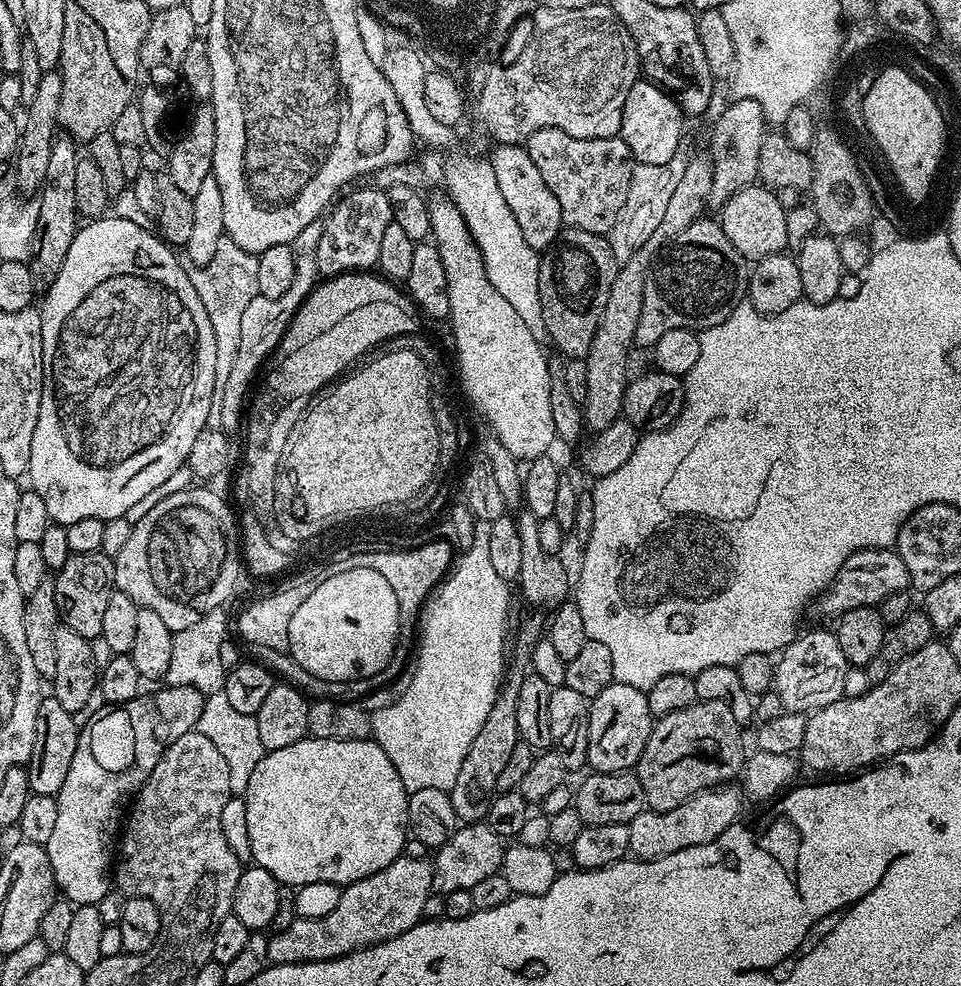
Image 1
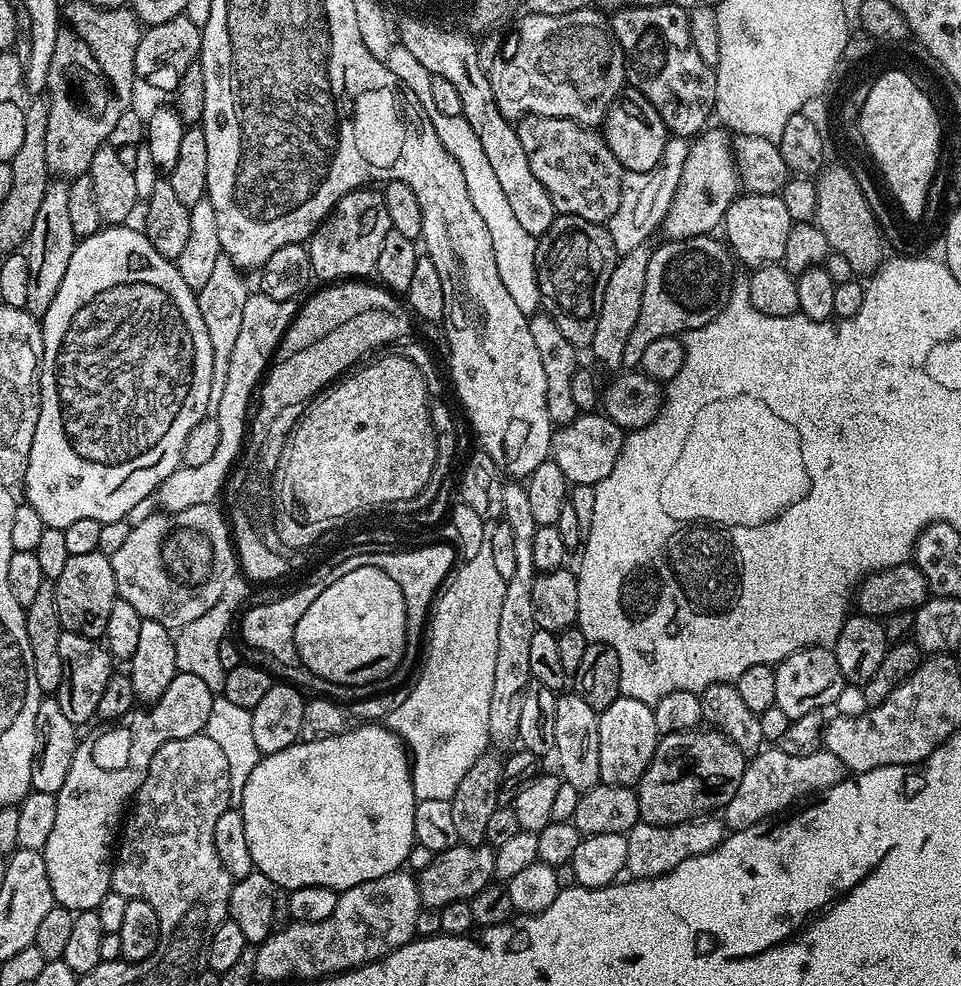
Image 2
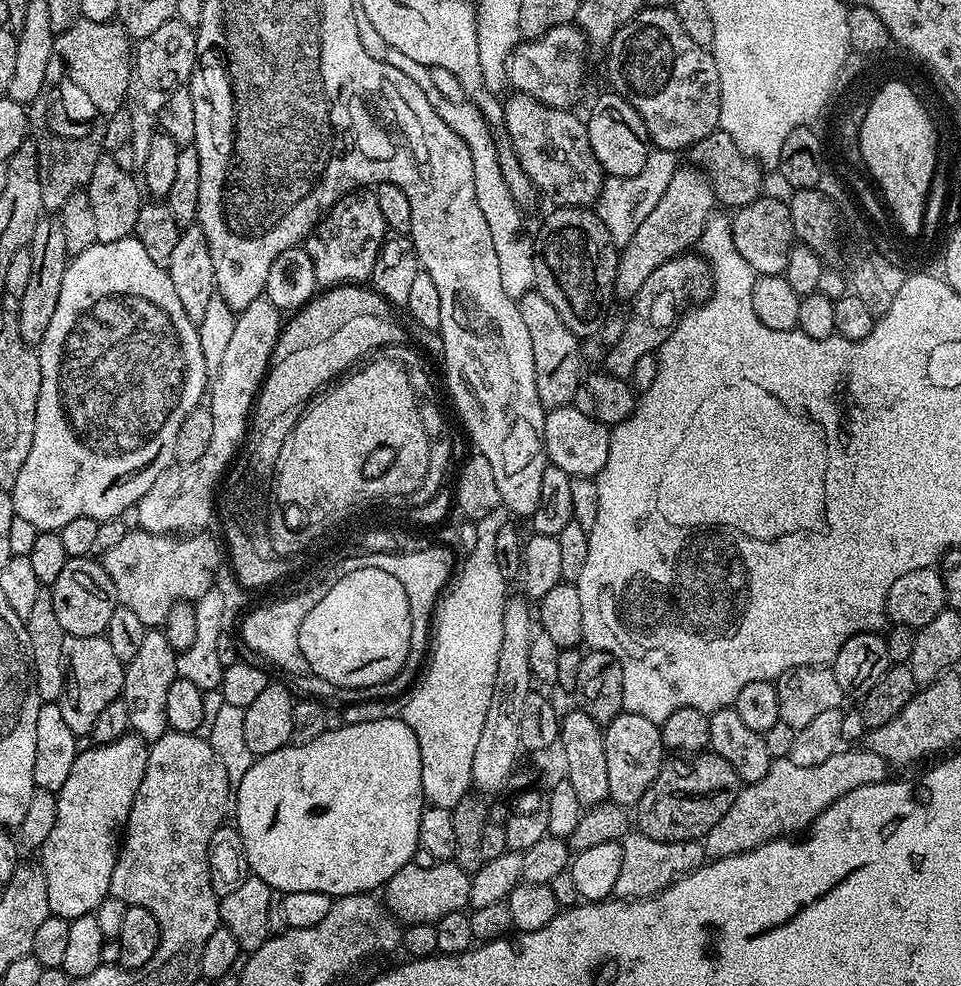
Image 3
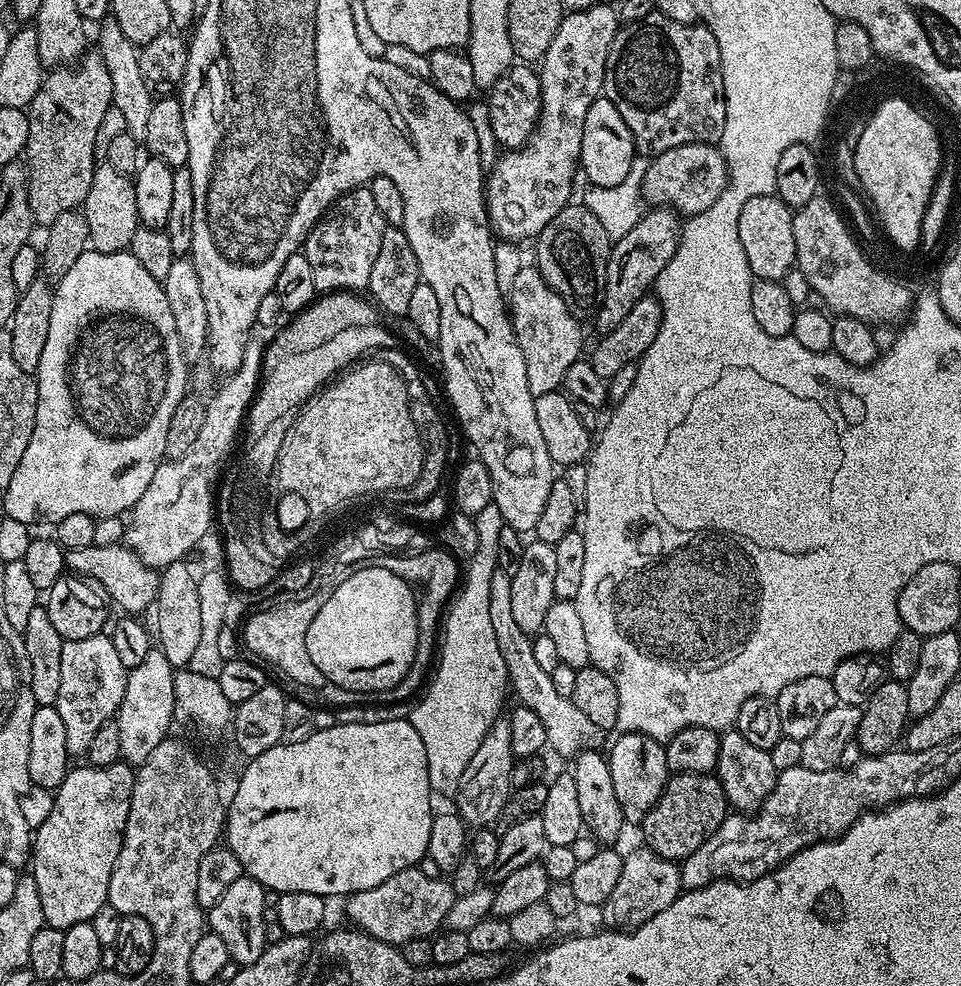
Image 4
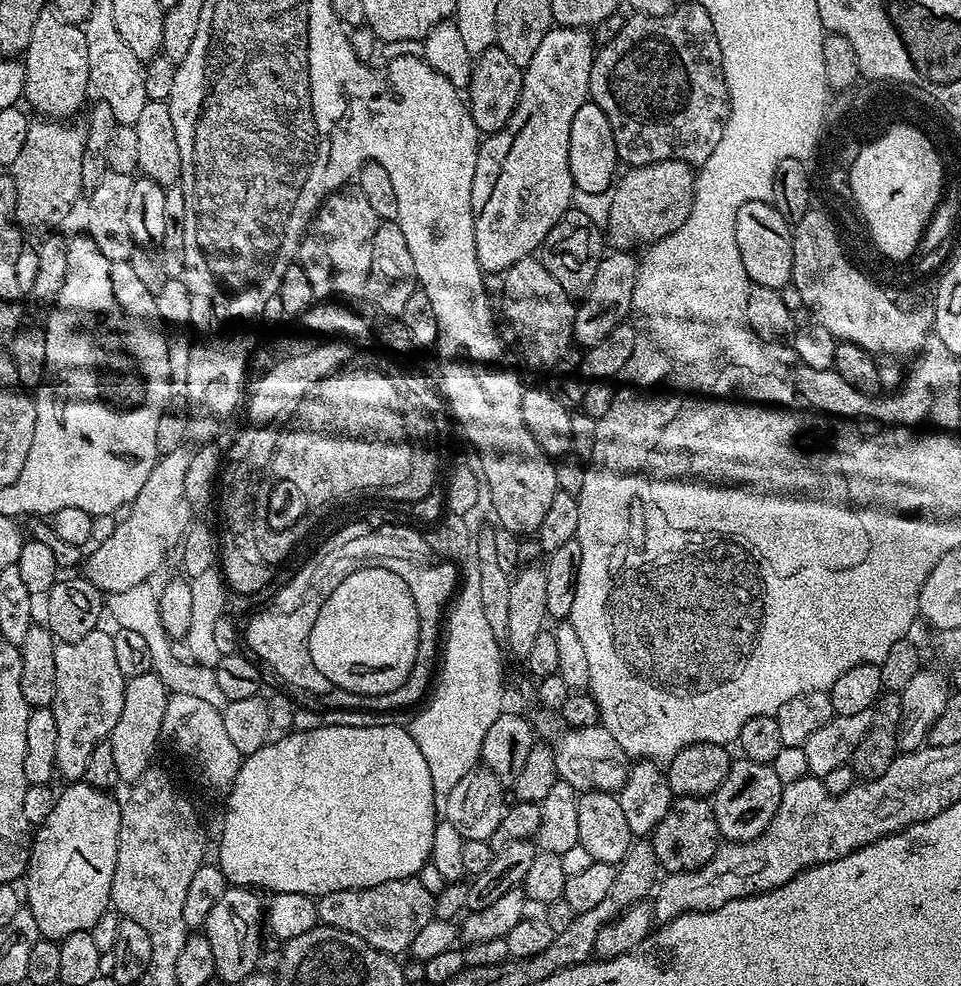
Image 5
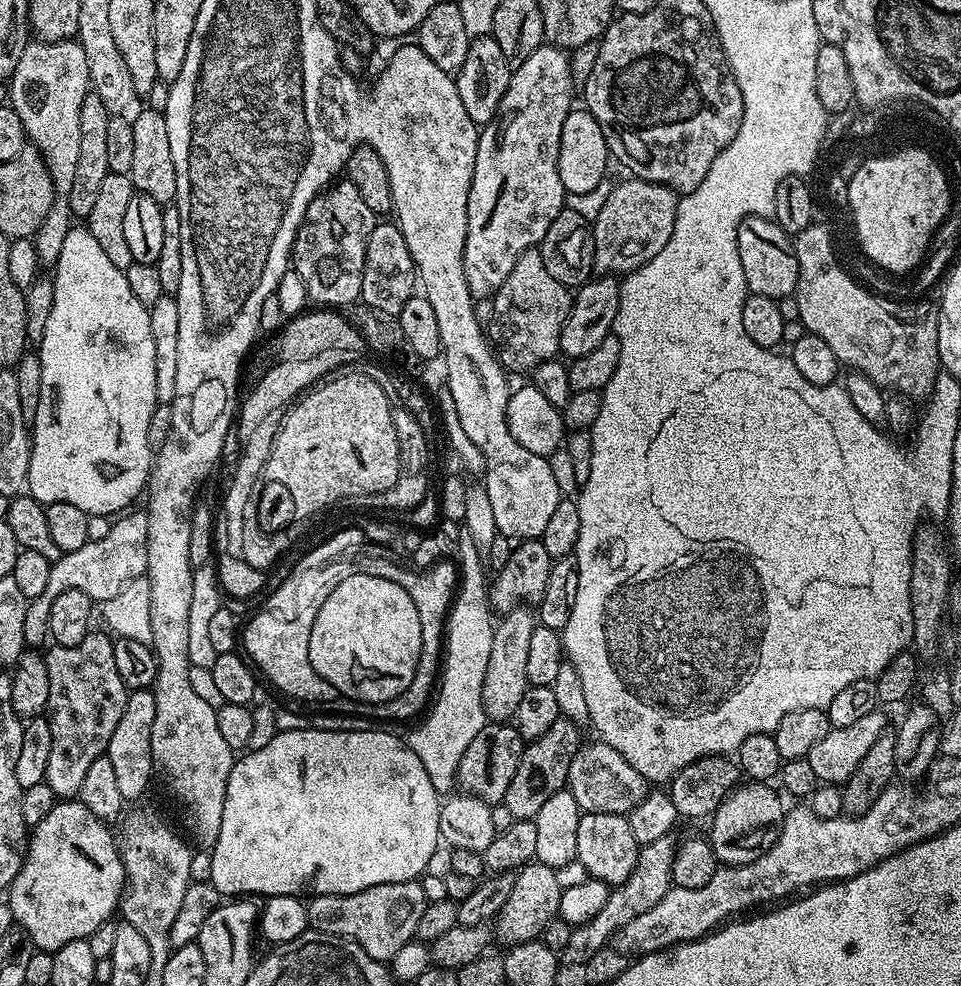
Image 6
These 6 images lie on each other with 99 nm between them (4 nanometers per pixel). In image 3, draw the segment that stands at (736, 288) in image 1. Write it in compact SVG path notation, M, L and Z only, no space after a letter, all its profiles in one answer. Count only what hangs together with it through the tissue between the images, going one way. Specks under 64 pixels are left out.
M685 254L662 262L662 266L658 266L658 270L654 270L650 278L642 282L642 290L638 290L631 301L632 313L627 313L622 336L607 349L608 353L602 364L603 371L612 376L631 377L638 358L655 353L664 339L672 333L682 309L707 301L711 291L712 273L703 256Z

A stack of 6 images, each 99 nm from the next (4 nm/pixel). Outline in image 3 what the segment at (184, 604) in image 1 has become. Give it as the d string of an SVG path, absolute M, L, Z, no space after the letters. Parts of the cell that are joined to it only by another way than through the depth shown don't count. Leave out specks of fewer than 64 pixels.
M128 530L125 537L122 538L122 542L120 542L118 546L113 546L104 550L102 552L102 563L104 565L104 569L106 570L106 574L110 574L110 582L114 582L114 590L116 591L117 601L119 601L123 607L134 610L134 615L141 620L145 629L152 630L157 626L160 626L160 623L162 623L163 620L171 614L172 607L174 607L175 604L180 604L183 600L195 602L202 598L202 594L213 591L214 585L218 580L218 569L216 570L216 567L219 566L220 560L222 564L222 552L221 549L220 552L216 549L216 544L210 537L204 536L208 534L169 534L167 536L163 536L162 534L154 534L153 532L145 532L143 530L135 531L136 532L134 532L134 530Z

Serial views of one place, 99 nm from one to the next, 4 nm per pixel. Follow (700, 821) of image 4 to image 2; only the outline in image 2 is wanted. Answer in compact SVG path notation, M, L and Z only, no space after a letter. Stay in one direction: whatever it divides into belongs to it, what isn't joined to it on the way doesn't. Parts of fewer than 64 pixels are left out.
M689 730L661 735L646 774L642 774L639 784L635 785L638 810L643 823L654 826L674 826L703 817L705 814L715 813L712 812L715 808L716 811L722 810L730 802L730 798L734 798L734 790L738 790L738 782L742 782L746 753L738 750L738 746L734 746L731 738L719 730L700 731Z

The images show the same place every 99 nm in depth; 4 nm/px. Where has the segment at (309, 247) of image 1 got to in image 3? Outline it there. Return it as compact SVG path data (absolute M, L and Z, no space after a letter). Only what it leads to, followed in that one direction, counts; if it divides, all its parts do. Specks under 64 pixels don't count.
M266 298L250 302L238 313L234 322L234 335L226 345L226 351L218 365L218 374L210 380L210 407L214 418L214 434L210 437L210 446L206 446L206 454L198 458L198 462L176 464L167 468L161 476L142 494L142 498L134 505L136 520L141 529L154 534L192 534L197 530L204 530L208 523L214 520L214 489L221 483L226 469L231 465L234 457L239 453L250 428L250 413L256 402L256 393L259 392L264 376L268 372L268 363L272 361L272 351L280 337L282 327L282 313Z

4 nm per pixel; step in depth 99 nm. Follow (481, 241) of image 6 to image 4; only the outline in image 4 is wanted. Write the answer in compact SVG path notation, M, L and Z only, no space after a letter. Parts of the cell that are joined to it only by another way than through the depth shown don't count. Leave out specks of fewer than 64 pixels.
M598 2L589 8L577 8L569 11L558 26L558 34L550 41L544 59L539 61L540 78L540 121L532 132L528 143L520 148L505 151L491 165L484 181L484 205L488 208L488 222L497 237L504 242L531 241L545 228L573 199L572 183L578 180L578 165L582 150L582 126L586 122L586 110L604 91L604 71L610 46L622 23L617 9L604 2Z

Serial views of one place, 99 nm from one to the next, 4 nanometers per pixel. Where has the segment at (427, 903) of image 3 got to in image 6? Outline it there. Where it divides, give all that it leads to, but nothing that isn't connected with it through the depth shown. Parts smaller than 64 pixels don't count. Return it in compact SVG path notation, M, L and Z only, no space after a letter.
M419 879L390 882L358 890L354 894L326 894L307 901L308 927L313 932L334 934L358 942L375 960L390 962L406 942L410 942L422 922L426 895Z

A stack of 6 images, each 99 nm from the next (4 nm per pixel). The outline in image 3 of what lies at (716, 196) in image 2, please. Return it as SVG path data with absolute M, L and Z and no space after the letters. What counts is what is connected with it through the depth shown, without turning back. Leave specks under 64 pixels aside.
M677 167L657 206L643 219L642 226L635 231L628 244L619 249L614 292L625 302L636 297L638 290L642 290L642 282L646 282L646 278L650 278L650 274L658 270L662 262L695 249L700 243L706 222L714 215L715 208L712 207L717 207L718 201L712 183L699 167L687 167Z

